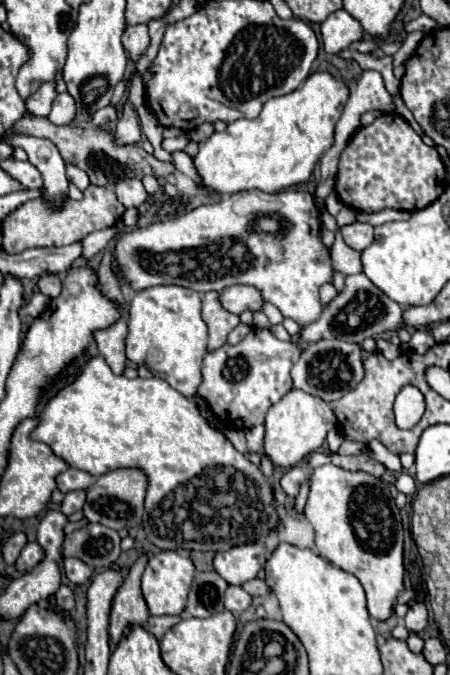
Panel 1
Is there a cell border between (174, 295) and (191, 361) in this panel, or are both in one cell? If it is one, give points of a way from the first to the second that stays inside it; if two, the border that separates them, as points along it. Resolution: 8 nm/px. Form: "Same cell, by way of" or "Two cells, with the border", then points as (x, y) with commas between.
Same cell, by way of (186, 311), (183, 322), (192, 344)

